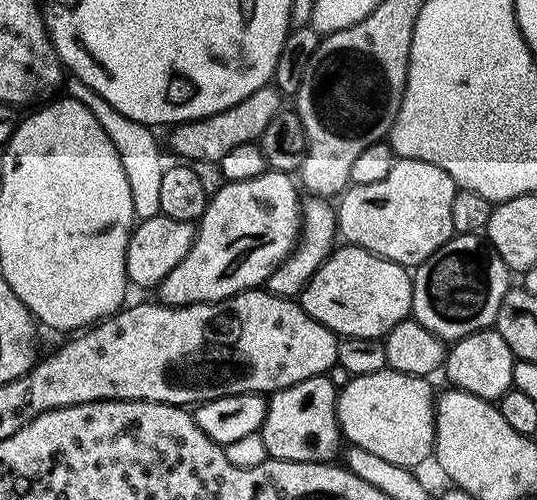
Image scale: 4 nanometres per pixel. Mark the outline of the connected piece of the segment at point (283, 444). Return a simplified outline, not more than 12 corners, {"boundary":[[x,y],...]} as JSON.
{"boundary":[[327,375],[267,397],[273,461],[334,462],[337,386]]}

